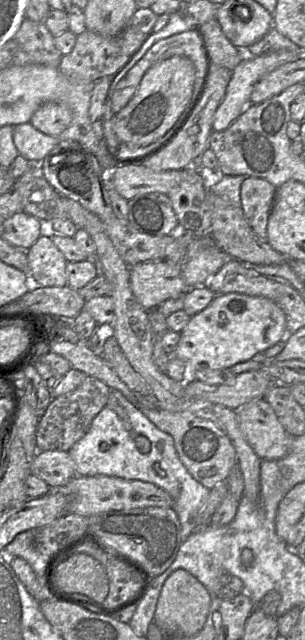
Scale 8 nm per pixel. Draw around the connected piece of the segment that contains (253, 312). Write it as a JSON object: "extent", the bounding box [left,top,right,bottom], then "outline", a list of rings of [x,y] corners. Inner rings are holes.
{"extent":[174,292,287,381],"outline":[[[235,292],[217,294],[205,309],[191,316],[186,327],[180,332],[180,340],[174,351],[174,357],[184,362],[186,381],[192,381],[197,370],[227,369],[237,363],[248,361],[283,340],[287,334],[285,312],[272,300]]]}

